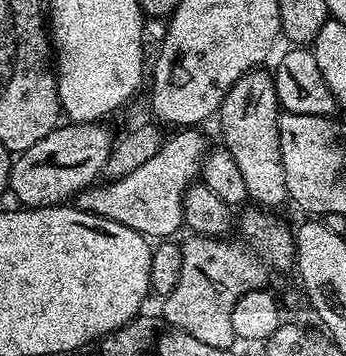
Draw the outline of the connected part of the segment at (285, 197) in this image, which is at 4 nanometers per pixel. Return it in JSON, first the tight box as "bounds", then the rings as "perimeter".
{"bounds":[218,67,289,211],"perimeter":[[[257,67],[237,79],[220,105],[218,122],[220,121],[220,133],[224,136],[223,148],[234,155],[234,163],[238,163],[238,171],[242,171],[242,180],[246,183],[249,198],[257,206],[276,211],[283,201],[285,203],[289,200],[289,195],[278,131],[282,110],[273,74],[266,70],[267,68]]]}

